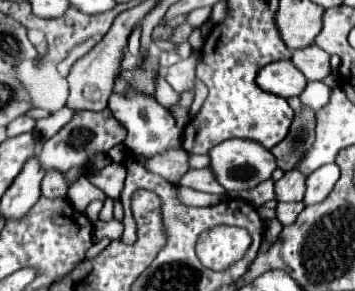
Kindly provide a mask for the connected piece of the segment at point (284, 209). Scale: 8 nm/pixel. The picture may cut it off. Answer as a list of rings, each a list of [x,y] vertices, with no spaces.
[[[279,203],[277,209],[275,209],[279,223],[281,223],[281,225],[295,223],[295,219],[297,219],[297,215],[299,215],[299,211],[301,211],[303,207],[305,207],[303,203],[293,203],[293,205],[289,205],[289,203]]]

